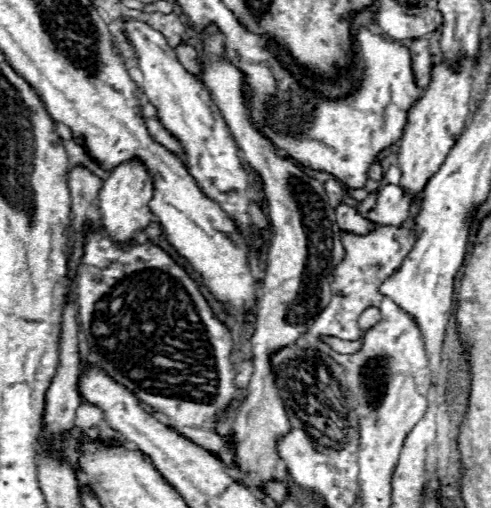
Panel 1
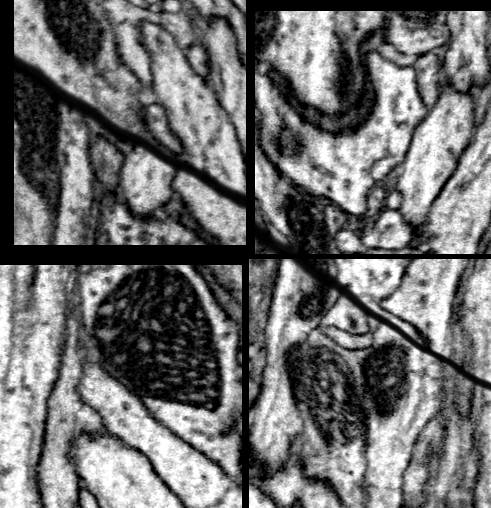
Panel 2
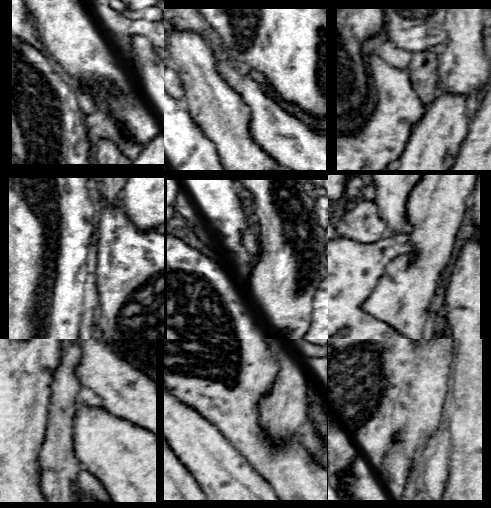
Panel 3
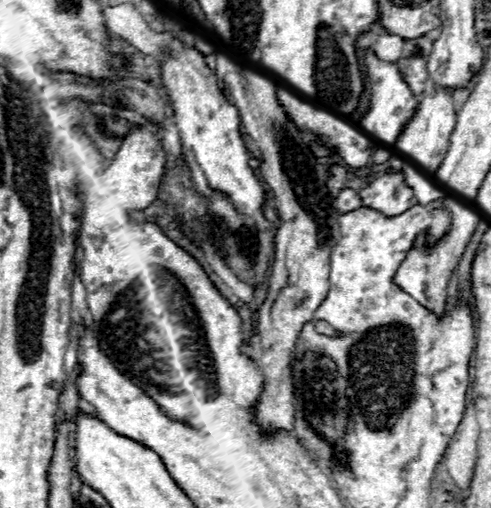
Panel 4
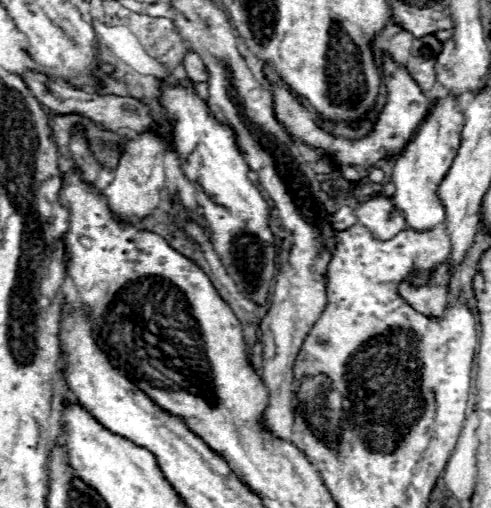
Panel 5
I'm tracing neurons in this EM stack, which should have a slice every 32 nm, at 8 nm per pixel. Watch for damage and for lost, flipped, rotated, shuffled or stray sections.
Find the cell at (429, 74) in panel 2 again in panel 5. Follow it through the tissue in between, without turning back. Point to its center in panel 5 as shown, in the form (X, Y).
(421, 66)

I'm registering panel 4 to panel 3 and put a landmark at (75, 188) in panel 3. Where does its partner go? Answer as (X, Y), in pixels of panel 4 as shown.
(64, 183)

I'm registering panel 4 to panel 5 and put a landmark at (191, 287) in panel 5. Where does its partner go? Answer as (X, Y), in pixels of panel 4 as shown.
(189, 278)

